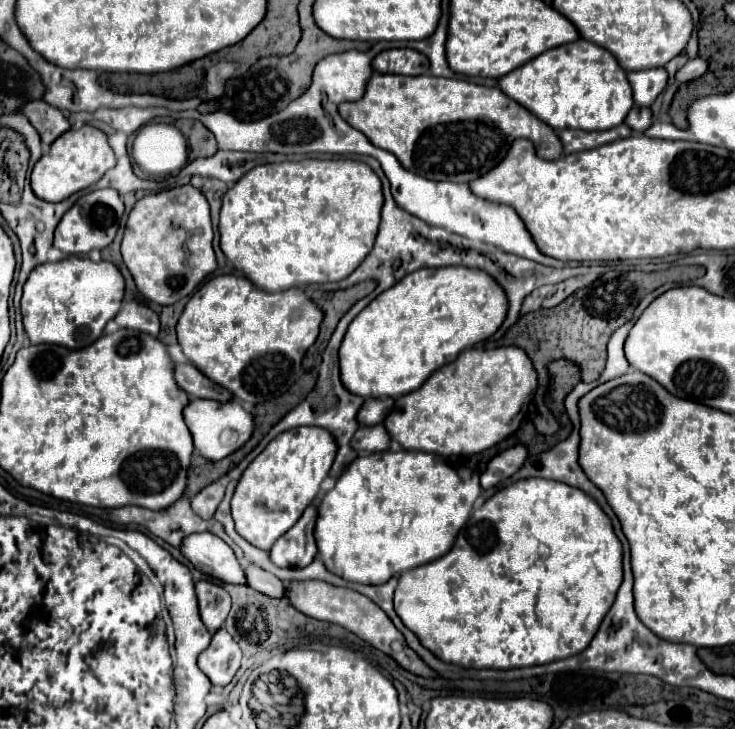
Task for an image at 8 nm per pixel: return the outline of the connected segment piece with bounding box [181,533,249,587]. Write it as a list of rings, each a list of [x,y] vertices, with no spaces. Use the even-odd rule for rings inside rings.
[[[195,533],[183,539],[181,553],[201,573],[231,585],[247,587],[245,567],[237,561],[233,549],[213,533]]]

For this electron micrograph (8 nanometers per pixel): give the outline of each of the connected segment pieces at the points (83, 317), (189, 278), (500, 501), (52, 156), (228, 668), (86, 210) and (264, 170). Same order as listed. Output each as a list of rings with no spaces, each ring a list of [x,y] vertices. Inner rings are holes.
[[[67,257],[57,263],[43,263],[31,271],[23,285],[21,317],[33,345],[53,343],[69,349],[89,347],[121,307],[125,281],[109,261],[93,263],[87,257]]]
[[[183,185],[171,191],[145,195],[135,203],[125,225],[121,255],[145,299],[159,305],[173,305],[191,295],[193,289],[217,269],[211,241],[209,203],[199,189]],[[177,195],[185,195],[187,199],[179,203]]]
[[[537,477],[521,479],[499,489],[491,499],[487,499],[479,509],[471,513],[469,521],[459,531],[455,545],[447,555],[399,575],[399,583],[395,589],[395,611],[399,619],[407,625],[407,629],[419,637],[423,647],[427,647],[435,657],[447,663],[453,663],[459,667],[473,667],[473,669],[515,669],[515,667],[543,665],[543,663],[551,663],[551,661],[581,653],[591,643],[603,617],[611,609],[617,589],[623,581],[621,557],[623,557],[621,541],[613,533],[611,519],[601,511],[595,499],[559,481],[547,481],[547,479],[537,479]]]
[[[83,125],[81,129],[69,129],[61,137],[57,137],[51,143],[49,151],[35,163],[31,171],[31,189],[39,199],[59,203],[69,195],[95,185],[109,169],[115,167],[115,163],[117,159],[103,131],[91,125]]]
[[[221,627],[211,645],[199,655],[199,669],[209,677],[213,685],[227,685],[235,677],[241,665],[241,647]]]
[[[99,189],[83,195],[59,221],[55,229],[55,247],[69,255],[85,255],[91,249],[107,247],[117,233],[117,223],[123,215],[123,209],[123,201],[115,189]]]
[[[303,159],[259,165],[225,193],[219,243],[235,269],[263,291],[335,283],[349,277],[373,249],[381,205],[381,181],[363,161]]]

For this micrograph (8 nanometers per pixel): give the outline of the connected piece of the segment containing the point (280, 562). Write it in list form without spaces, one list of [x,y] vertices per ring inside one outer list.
[[[315,505],[307,507],[307,511],[303,513],[303,519],[299,519],[299,523],[295,527],[291,527],[291,531],[287,531],[287,535],[283,535],[283,539],[279,539],[279,543],[275,543],[275,547],[271,547],[269,555],[271,561],[277,567],[307,567],[315,555],[317,555],[317,545],[313,539],[313,525],[315,525]]]

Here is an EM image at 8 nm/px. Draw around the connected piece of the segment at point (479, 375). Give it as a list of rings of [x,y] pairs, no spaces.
[[[482,346],[473,347],[459,353],[453,363],[441,367],[423,387],[401,395],[395,399],[393,411],[387,415],[383,425],[391,441],[397,441],[407,451],[425,451],[433,455],[475,455],[481,453],[499,441],[503,441],[511,429],[511,421],[519,415],[525,399],[537,389],[537,373],[531,361],[525,357],[525,351],[519,351],[515,346],[501,346],[494,349],[484,349]]]

